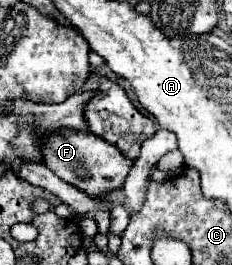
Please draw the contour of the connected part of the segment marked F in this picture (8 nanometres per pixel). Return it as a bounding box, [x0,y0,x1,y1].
[43,130,133,196]

